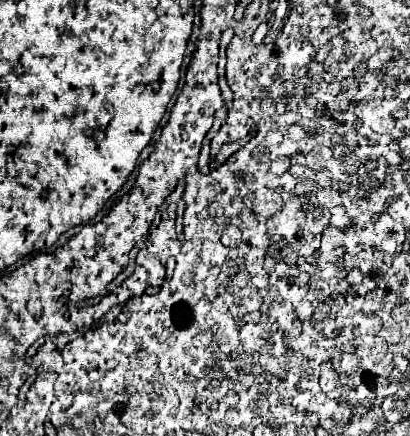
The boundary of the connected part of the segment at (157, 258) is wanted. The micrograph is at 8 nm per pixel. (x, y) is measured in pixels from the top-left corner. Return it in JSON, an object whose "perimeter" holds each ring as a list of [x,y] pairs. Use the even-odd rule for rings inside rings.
{"perimeter":[[[162,218],[160,224],[152,230],[150,233],[150,238],[146,241],[146,246],[141,246],[139,254],[136,258],[136,267],[134,273],[125,280],[121,286],[117,287],[113,293],[107,292],[107,294],[100,294],[101,301],[96,307],[84,307],[80,308],[76,306],[70,306],[68,308],[69,316],[71,318],[71,322],[77,323],[79,320],[83,320],[84,323],[82,326],[92,326],[100,318],[108,312],[114,305],[122,305],[128,301],[128,298],[132,298],[132,296],[137,296],[138,294],[142,294],[142,291],[149,286],[159,287],[165,279],[165,264],[169,257],[176,255],[176,252],[180,250],[180,242],[176,237],[175,232],[175,220]]]}

